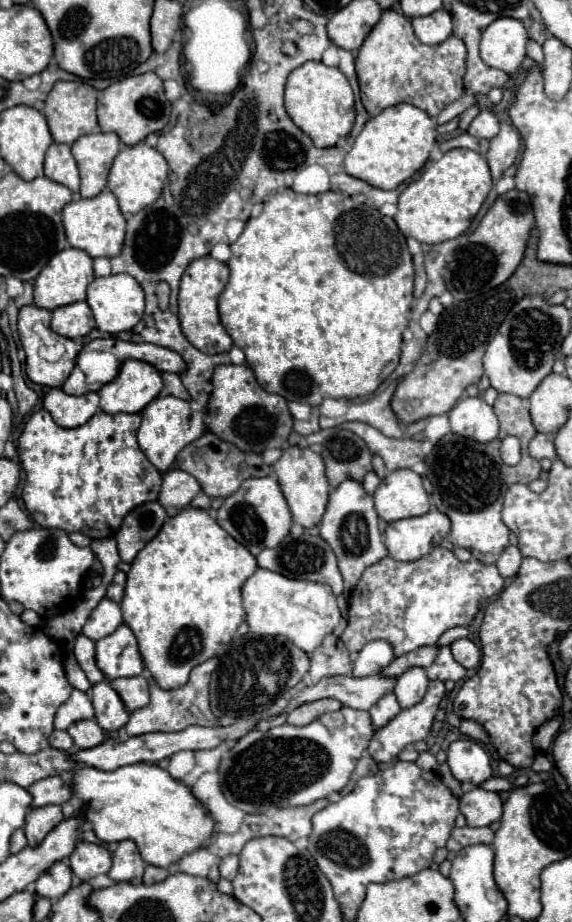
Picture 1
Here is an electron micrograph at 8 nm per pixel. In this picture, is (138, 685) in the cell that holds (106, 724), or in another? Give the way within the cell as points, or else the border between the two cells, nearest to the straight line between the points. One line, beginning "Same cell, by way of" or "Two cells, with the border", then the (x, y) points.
Two cells, with the border (109, 681), (114, 691), (118, 693), (124, 705), (126, 705), (126, 709), (131, 712)

